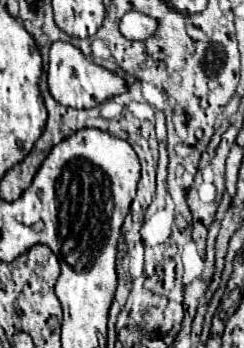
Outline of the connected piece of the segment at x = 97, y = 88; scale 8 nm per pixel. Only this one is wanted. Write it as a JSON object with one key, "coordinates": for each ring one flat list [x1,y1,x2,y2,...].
{"coordinates":[[52,43,48,61,48,89,52,97,66,107,98,107,114,95,128,91,128,81,118,73,108,71,94,61,90,61,78,47,70,43]]}

